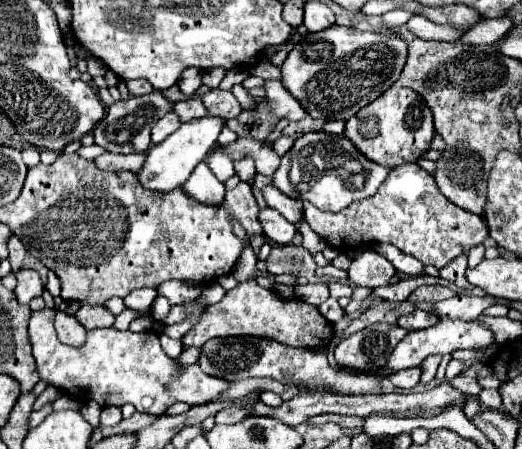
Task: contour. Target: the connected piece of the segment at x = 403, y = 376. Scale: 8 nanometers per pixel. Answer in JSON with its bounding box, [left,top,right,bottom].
[390,369,420,389]

